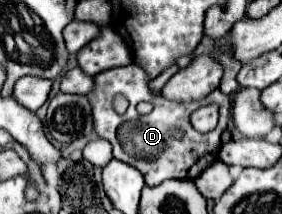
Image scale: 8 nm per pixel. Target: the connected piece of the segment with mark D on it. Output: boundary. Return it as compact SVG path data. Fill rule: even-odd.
M137 65L117 67L117 69L109 69L109 71L95 75L95 87L89 93L95 131L99 137L107 139L113 145L115 159L143 173L145 183L149 187L155 187L167 179L195 179L199 177L199 173L203 173L203 169L211 167L215 161L215 153L221 147L221 133L227 127L229 117L231 117L231 97L215 89L199 101L177 103L177 101L167 101L161 95L153 95L149 89L149 81L151 81L149 75ZM115 95L123 95L129 101L129 107L123 115L117 115L113 107ZM139 101L151 101L153 111L149 115L139 115L135 109ZM205 101L219 103L219 123L209 133L197 133L189 123L189 115L197 107L205 105ZM173 131L181 131L183 135L173 137Z

